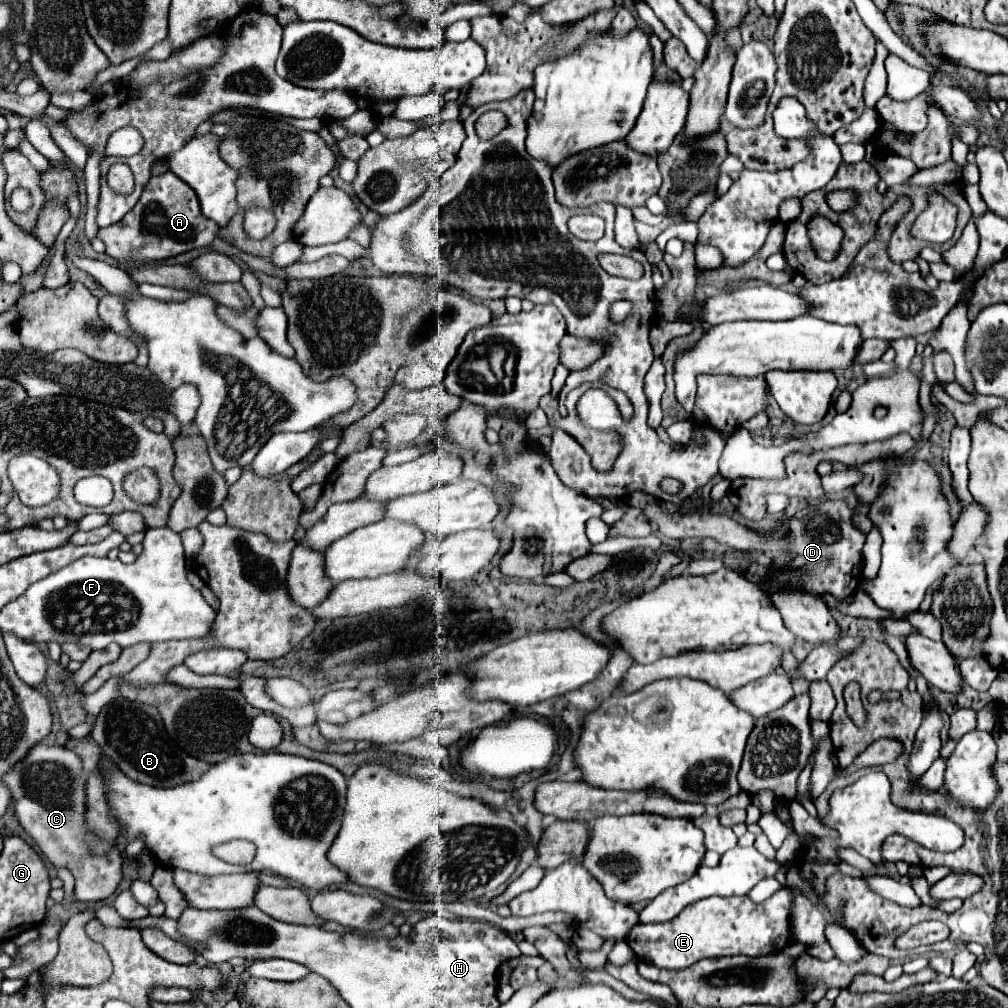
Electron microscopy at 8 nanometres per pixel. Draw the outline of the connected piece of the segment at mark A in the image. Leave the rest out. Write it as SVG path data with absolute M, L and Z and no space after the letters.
M174 172L152 176L146 184L136 206L116 224L98 230L98 236L106 244L106 254L120 262L160 262L182 252L204 248L216 238L218 224L204 218L196 192L184 184Z

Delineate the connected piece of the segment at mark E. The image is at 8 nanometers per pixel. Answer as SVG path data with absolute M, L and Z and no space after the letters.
M788 888L778 890L772 898L768 898L762 904L754 904L748 896L702 898L700 902L688 904L676 918L668 922L636 924L626 936L626 942L640 960L660 968L674 968L674 970L688 968L702 958L722 958L722 956L734 956L734 954L744 954L744 956L776 954L788 944L788 938L790 938L790 922L788 922L790 904L792 904L792 892Z

